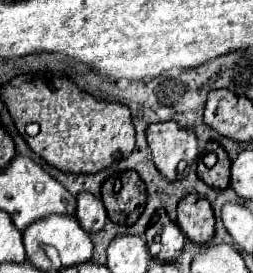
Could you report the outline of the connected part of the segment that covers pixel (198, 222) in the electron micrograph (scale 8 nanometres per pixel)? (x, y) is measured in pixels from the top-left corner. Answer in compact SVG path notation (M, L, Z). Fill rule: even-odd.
M187 194L177 206L177 224L193 242L207 242L215 232L211 204L201 194Z

